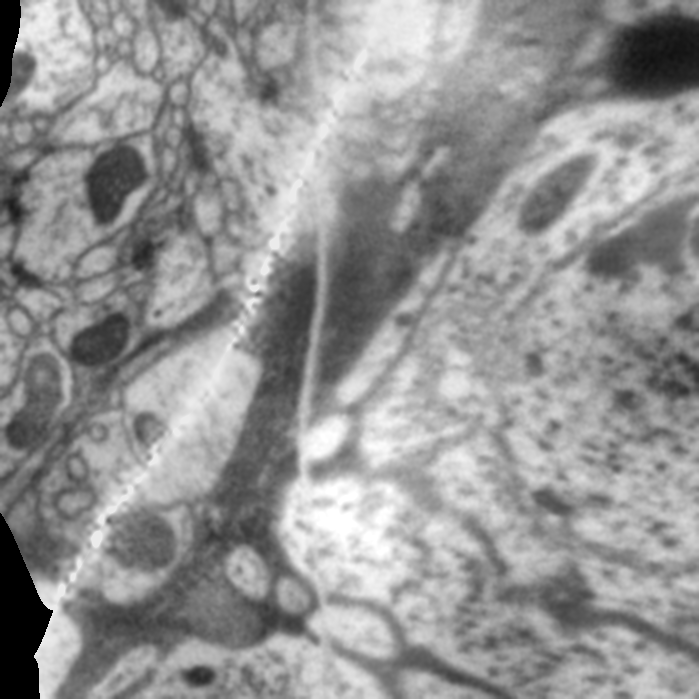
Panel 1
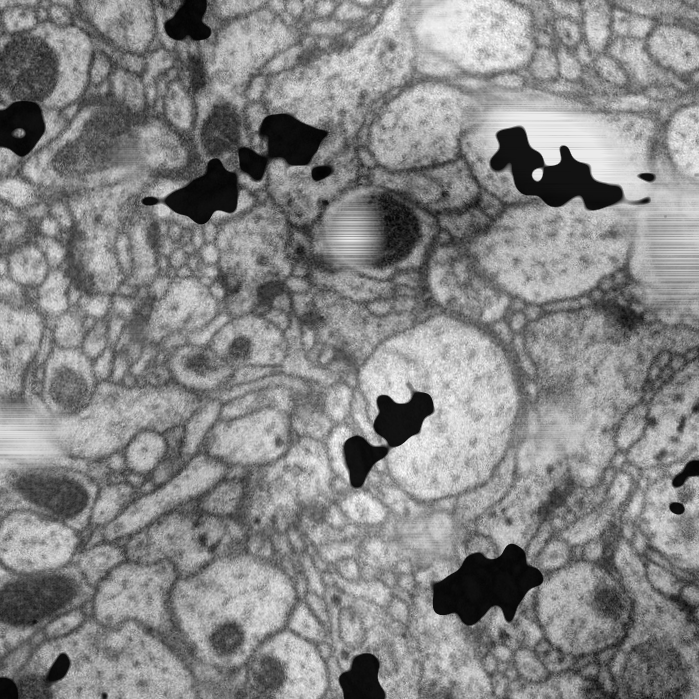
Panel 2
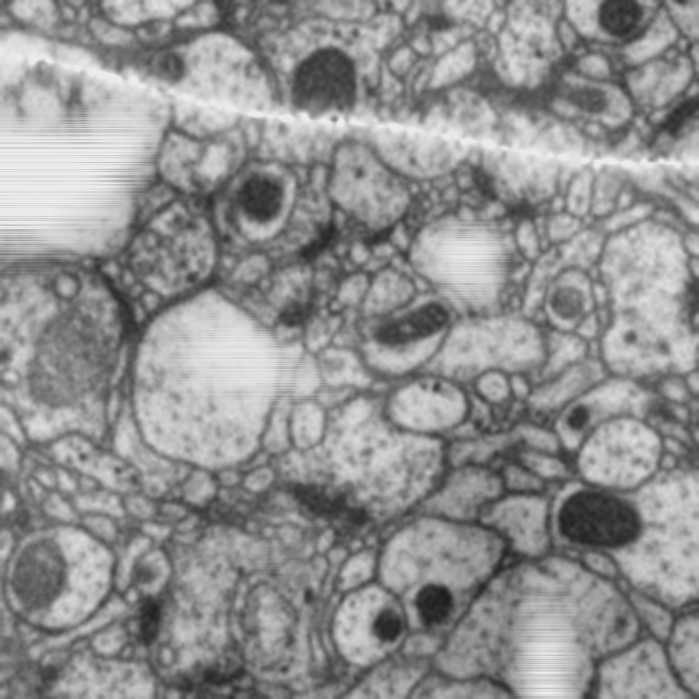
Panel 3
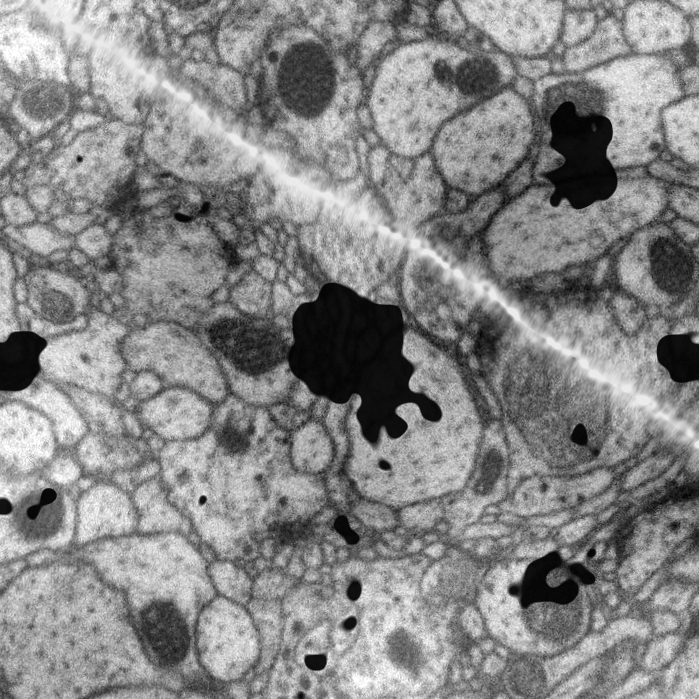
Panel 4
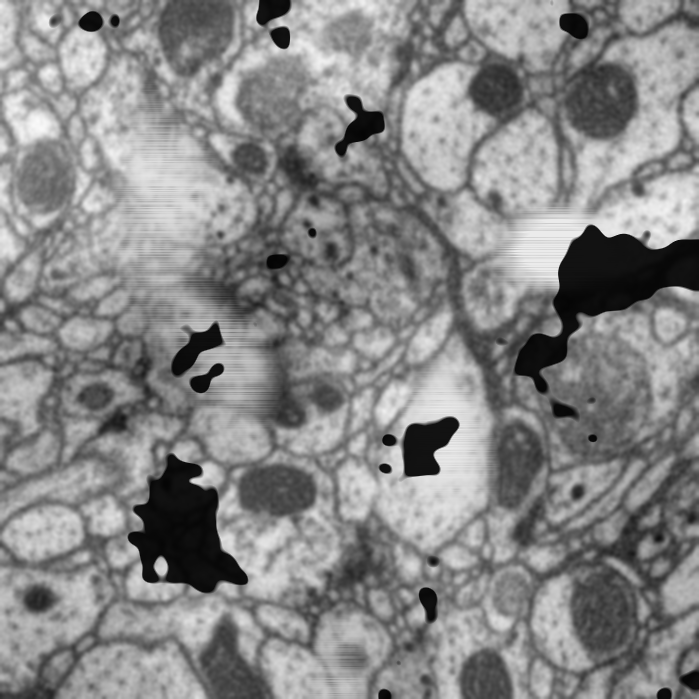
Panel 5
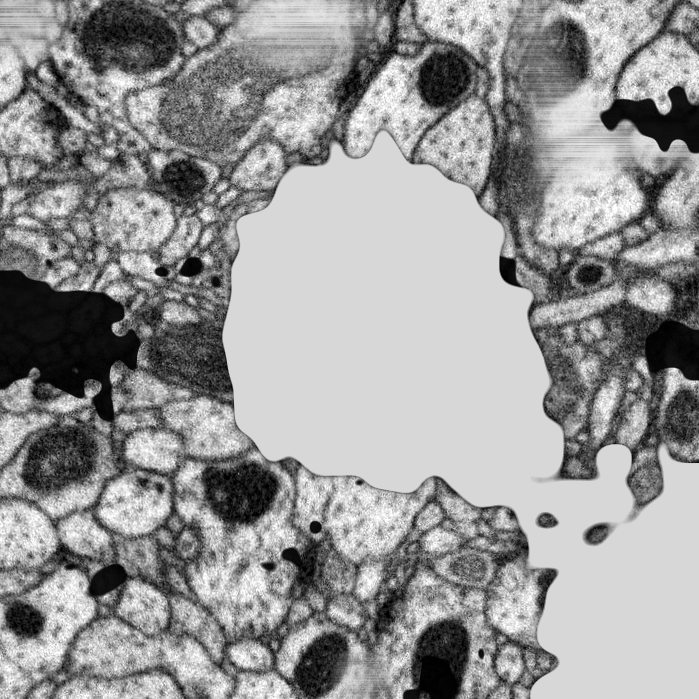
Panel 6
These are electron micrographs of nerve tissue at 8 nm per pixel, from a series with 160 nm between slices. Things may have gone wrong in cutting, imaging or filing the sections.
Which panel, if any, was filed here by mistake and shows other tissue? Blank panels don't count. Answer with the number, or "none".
1

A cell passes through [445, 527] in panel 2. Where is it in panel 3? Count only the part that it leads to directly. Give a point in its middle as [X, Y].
[199, 489]

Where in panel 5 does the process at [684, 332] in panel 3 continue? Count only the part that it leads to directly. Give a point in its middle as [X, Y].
[12, 391]

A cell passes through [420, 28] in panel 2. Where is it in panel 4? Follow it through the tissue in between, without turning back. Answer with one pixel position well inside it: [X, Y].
[520, 12]

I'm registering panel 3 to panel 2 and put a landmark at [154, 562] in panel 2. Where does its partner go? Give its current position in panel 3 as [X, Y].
[494, 500]

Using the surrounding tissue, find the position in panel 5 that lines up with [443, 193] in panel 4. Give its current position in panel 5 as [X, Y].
[496, 214]

